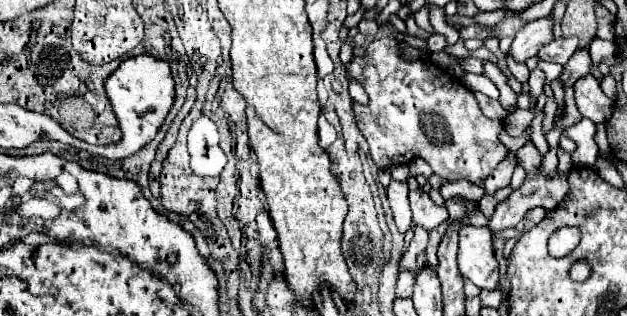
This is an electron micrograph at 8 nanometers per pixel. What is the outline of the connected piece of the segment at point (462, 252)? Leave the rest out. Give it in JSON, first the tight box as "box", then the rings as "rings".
{"box":[458,226,498,290],"rings":[[[464,226],[460,230],[458,266],[464,278],[472,280],[482,290],[498,288],[498,260],[492,248],[492,236],[488,228]]]}

